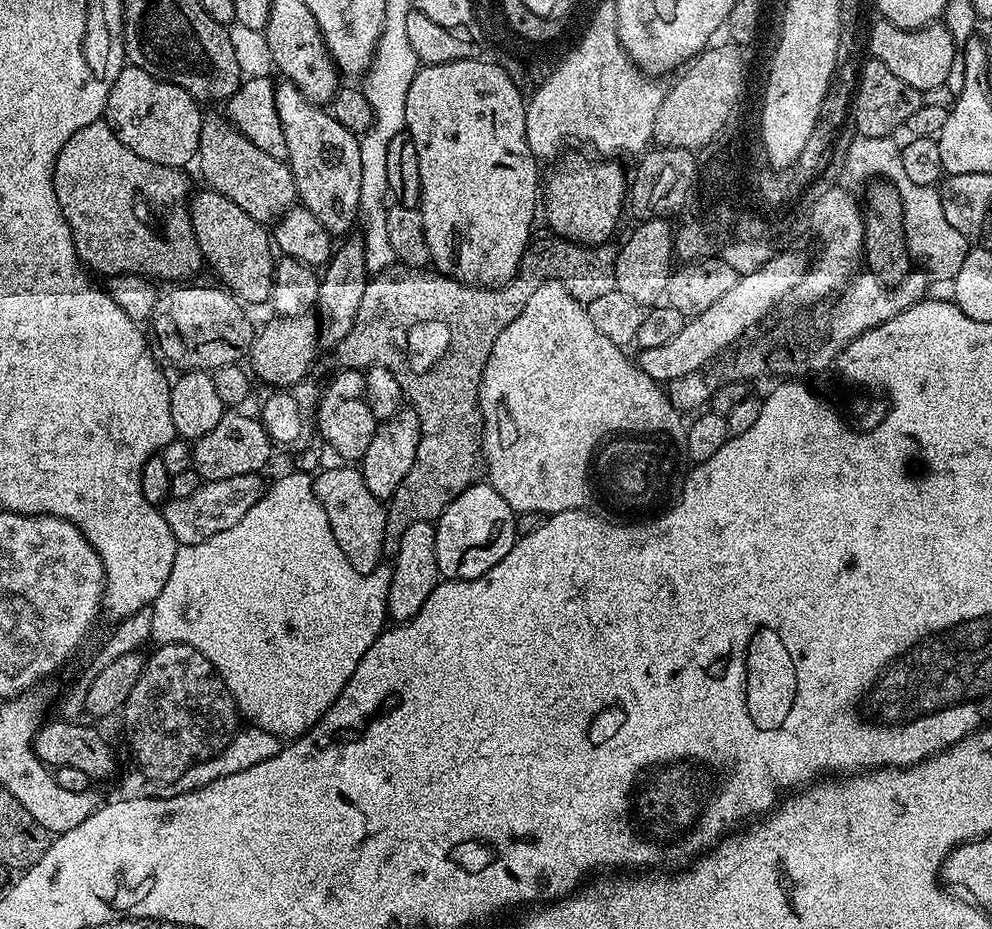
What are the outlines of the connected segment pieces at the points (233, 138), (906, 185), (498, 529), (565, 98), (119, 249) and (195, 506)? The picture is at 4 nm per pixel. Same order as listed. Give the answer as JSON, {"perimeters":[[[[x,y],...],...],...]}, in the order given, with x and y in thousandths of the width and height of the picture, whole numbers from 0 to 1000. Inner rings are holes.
{"perimeters":[[[[207,124],[202,136],[202,156],[198,166],[202,185],[210,197],[207,199],[213,206],[232,213],[236,222],[248,226],[252,235],[264,242],[281,238],[300,215],[294,184],[287,173],[272,170],[268,161],[260,161],[260,157],[245,146],[233,129],[222,125]]],[[[862,145],[853,164],[853,179],[863,192],[886,192],[900,198],[906,209],[911,226],[911,250],[914,265],[922,281],[927,280],[939,300],[958,299],[965,297],[967,287],[973,281],[978,266],[977,255],[960,245],[952,234],[947,203],[923,200],[910,184],[908,156],[902,154],[900,147],[873,149]]],[[[481,519],[466,527],[466,532],[462,532],[462,536],[458,536],[458,540],[454,540],[438,562],[438,592],[444,620],[450,624],[477,624],[502,609],[522,580],[520,560],[521,552],[495,521]]],[[[609,4],[597,34],[593,34],[593,43],[589,43],[589,52],[552,86],[552,95],[544,103],[535,100],[530,112],[530,153],[544,174],[558,171],[565,158],[576,151],[594,155],[609,170],[640,169],[658,154],[659,126],[670,98],[670,91],[637,78],[637,69],[629,65],[629,56],[621,47],[617,4]]],[[[102,127],[94,133],[83,136],[83,140],[79,140],[79,144],[75,144],[75,149],[63,157],[52,184],[54,209],[58,209],[58,222],[71,243],[78,277],[94,294],[105,293],[106,298],[136,295],[158,302],[189,302],[185,300],[193,293],[200,292],[202,284],[204,288],[204,277],[194,247],[188,186],[180,181],[159,179],[159,174],[147,174],[147,170],[139,170],[135,161],[118,149],[108,128]]],[[[253,508],[240,510],[240,515],[224,515],[203,520],[196,532],[178,538],[170,537],[163,550],[167,558],[167,566],[175,571],[178,587],[199,586],[208,579],[216,579],[216,575],[224,575],[224,571],[232,571],[232,566],[240,566],[244,562],[244,553],[256,545],[268,529],[268,517],[265,511]]]]}

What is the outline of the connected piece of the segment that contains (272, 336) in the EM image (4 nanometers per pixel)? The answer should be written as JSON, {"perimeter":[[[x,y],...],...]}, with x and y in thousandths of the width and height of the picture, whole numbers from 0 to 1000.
{"perimeter":[[[318,339],[274,342],[274,346],[263,357],[261,354],[257,358],[252,380],[253,399],[261,412],[263,409],[266,413],[275,413],[275,419],[297,419],[306,409],[305,405],[314,398],[315,386],[318,385],[319,379],[321,380],[322,369],[323,351]]]}

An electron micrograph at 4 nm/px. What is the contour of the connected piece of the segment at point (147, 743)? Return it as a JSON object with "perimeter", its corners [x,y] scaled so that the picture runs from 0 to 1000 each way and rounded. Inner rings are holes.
{"perimeter":[[[163,693],[156,700],[158,702],[154,706],[146,709],[143,726],[139,734],[135,734],[135,743],[131,743],[131,751],[127,751],[125,757],[125,792],[138,825],[145,830],[145,840],[174,840],[188,833],[192,825],[219,814],[234,798],[240,787],[240,767],[225,730],[196,695]]]}

